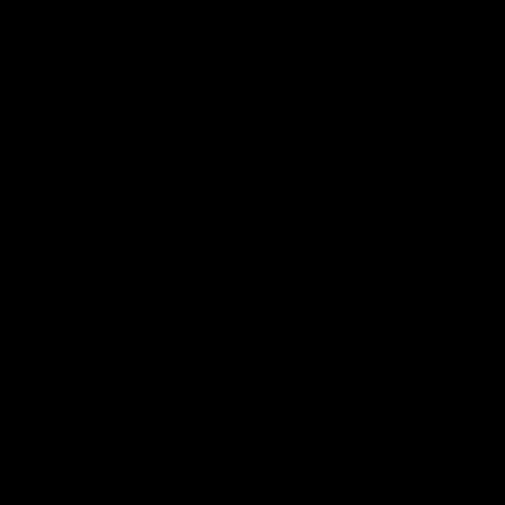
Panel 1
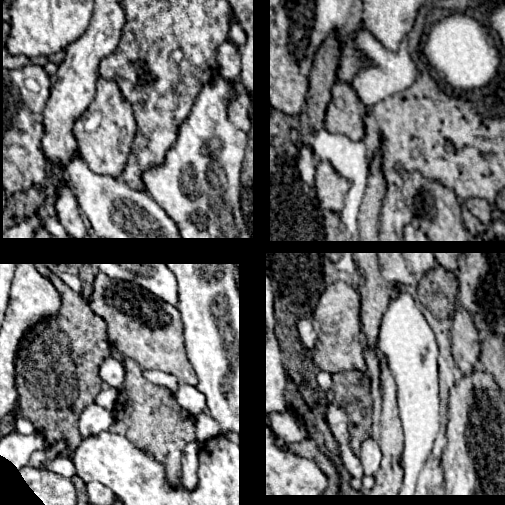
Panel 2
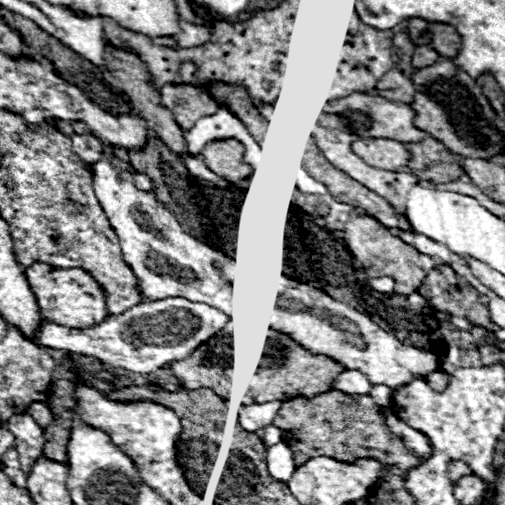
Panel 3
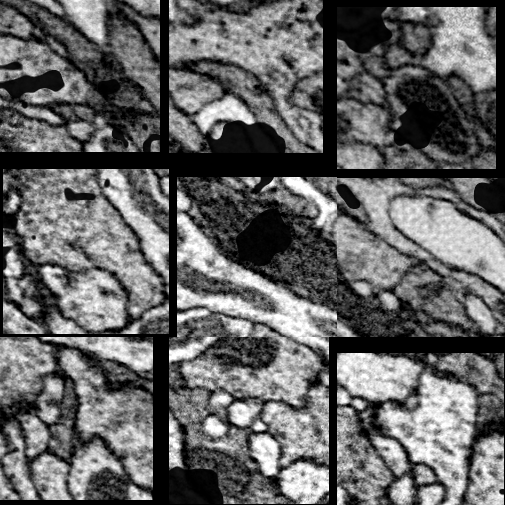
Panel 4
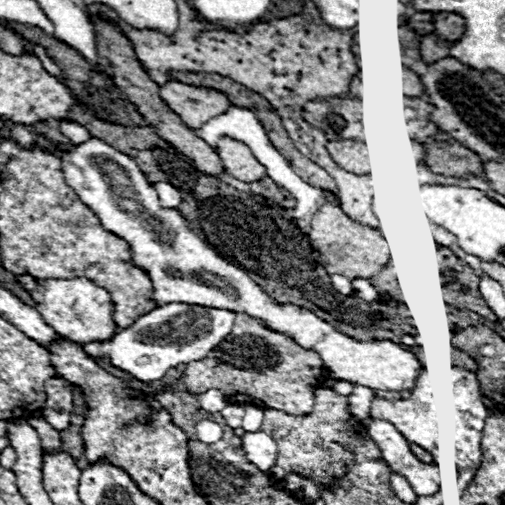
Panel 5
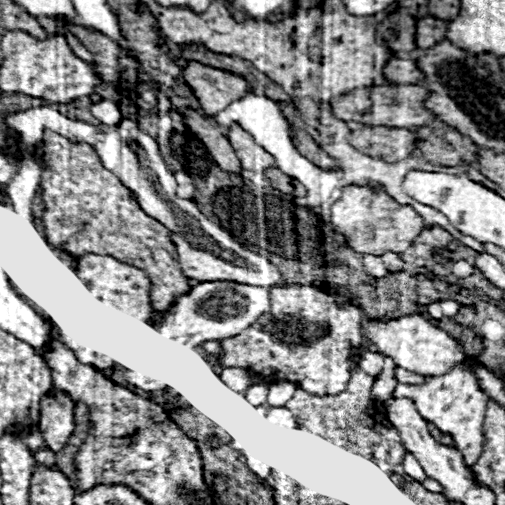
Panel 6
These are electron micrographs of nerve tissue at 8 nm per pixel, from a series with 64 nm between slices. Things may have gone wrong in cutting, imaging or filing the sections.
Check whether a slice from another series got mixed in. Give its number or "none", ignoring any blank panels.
none

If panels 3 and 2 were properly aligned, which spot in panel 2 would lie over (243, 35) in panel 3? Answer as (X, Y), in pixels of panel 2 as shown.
(436, 107)

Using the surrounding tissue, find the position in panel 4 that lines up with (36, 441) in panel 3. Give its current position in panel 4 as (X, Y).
(40, 440)

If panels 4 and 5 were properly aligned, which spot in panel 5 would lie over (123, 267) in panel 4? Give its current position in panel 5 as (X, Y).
(102, 274)

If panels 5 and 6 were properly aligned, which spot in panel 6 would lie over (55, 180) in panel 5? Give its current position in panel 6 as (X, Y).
(93, 158)

